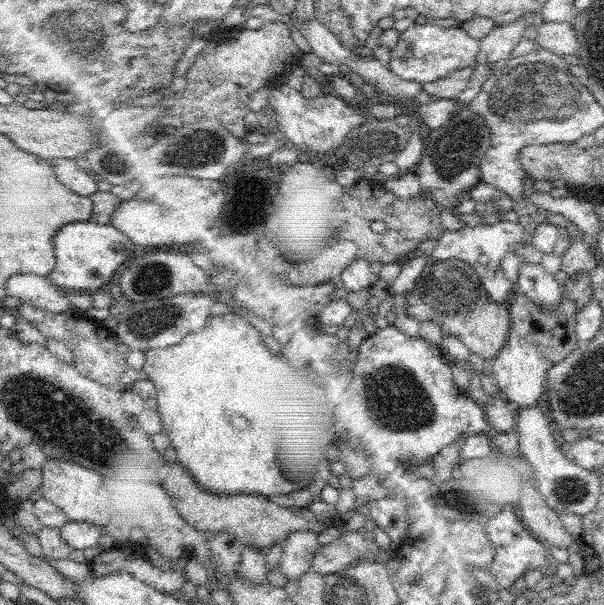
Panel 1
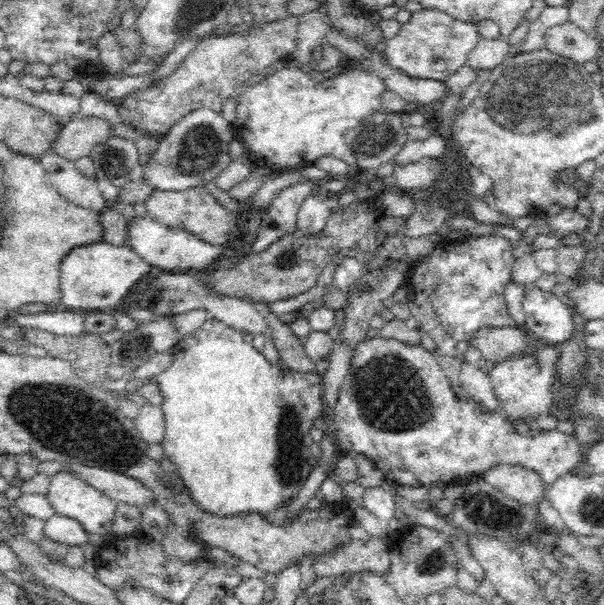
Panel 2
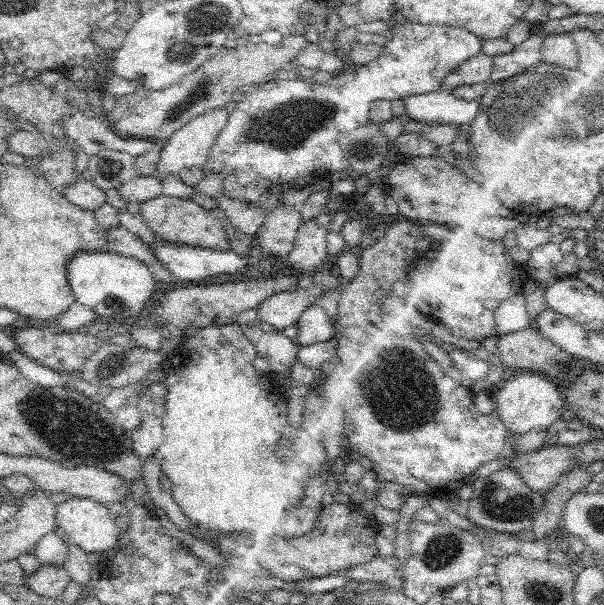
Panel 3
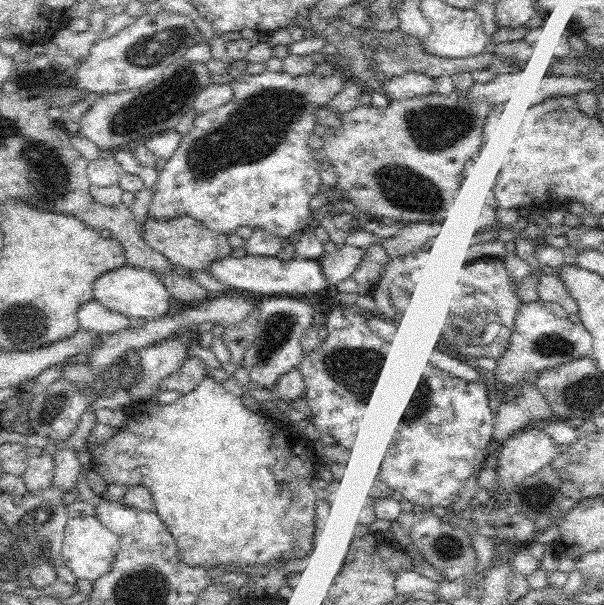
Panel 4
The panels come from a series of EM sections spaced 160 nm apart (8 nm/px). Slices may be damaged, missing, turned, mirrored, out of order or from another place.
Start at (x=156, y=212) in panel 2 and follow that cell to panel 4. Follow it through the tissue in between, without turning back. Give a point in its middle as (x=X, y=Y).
(x=184, y=241)

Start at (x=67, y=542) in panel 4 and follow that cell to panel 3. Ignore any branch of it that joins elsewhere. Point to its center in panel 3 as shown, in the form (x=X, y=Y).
(x=86, y=523)

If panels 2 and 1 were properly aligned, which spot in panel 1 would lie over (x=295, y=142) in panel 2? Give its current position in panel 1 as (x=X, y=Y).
(x=295, y=144)

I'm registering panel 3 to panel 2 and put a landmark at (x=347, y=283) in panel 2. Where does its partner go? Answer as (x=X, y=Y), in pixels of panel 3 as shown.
(x=346, y=288)

